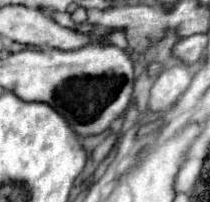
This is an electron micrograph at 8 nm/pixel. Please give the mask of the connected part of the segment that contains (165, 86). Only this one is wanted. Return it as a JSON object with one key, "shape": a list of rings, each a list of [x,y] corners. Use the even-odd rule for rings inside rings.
{"shape":[[[175,65],[175,67],[163,71],[151,89],[149,109],[151,111],[169,109],[177,101],[177,97],[189,87],[191,77],[193,77],[193,69],[189,69],[185,65]]]}

